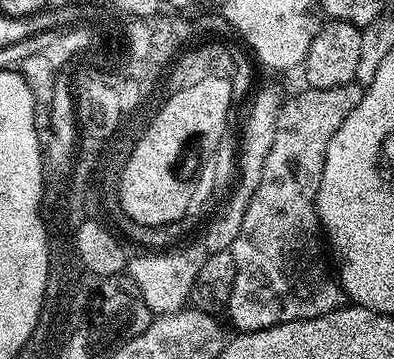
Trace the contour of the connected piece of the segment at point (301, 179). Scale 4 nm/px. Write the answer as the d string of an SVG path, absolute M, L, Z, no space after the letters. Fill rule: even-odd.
M357 82L329 89L312 87L303 89L300 95L293 96L288 103L286 100L280 106L273 149L269 149L257 193L253 193L249 209L245 209L241 233L237 233L237 241L233 241L230 250L237 265L237 277L233 281L233 297L229 297L225 315L226 318L231 318L236 332L260 331L293 321L321 317L344 306L345 296L338 278L334 274L327 275L319 260L319 243L315 240L315 234L318 236L321 228L315 198L321 185L321 173L325 169L325 153L329 149L329 141L333 141L333 133L341 129L345 117L349 117L349 113L357 109L364 90L364 84Z

